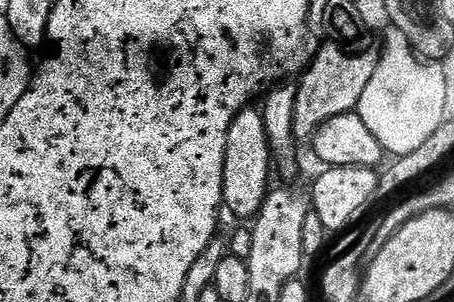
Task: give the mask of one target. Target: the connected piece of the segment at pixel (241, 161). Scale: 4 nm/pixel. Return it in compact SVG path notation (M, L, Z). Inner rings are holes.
M245 109L239 111L234 117L234 121L228 130L226 137L226 161L224 162L224 201L223 206L228 207L228 211L232 215L237 215L240 221L255 220L256 214L262 209L264 199L267 197L270 190L268 184L268 170L273 170L274 160L272 157L272 150L268 144L266 137L266 125L264 124L263 114L256 109Z

